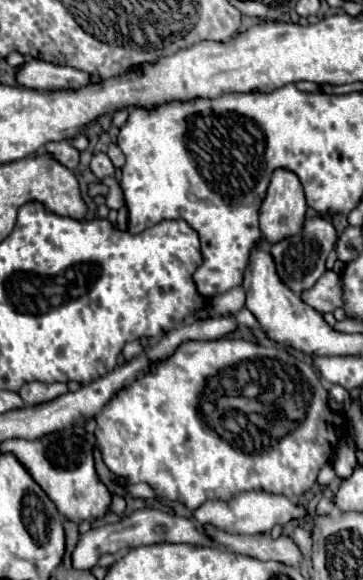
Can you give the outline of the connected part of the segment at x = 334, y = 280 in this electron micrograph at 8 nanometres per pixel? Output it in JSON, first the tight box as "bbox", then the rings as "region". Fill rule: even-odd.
{"bbox":[301,271,343,313],"region":[[[335,271],[323,273],[321,279],[301,295],[301,299],[319,313],[331,313],[333,309],[343,307],[341,275],[337,275]]]}

